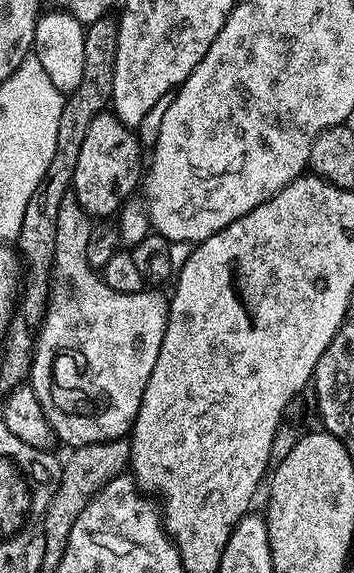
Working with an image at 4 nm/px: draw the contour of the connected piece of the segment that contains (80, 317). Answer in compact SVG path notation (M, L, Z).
M67 197L64 201L60 201L60 209L56 213L56 253L50 277L50 300L46 306L44 321L36 331L34 360L30 366L28 380L28 386L36 395L36 401L40 401L40 409L44 409L44 417L48 417L48 425L52 425L57 442L67 443L67 448L70 449L129 436L134 425L134 418L138 416L144 389L148 385L148 377L152 377L152 365L156 365L156 357L160 357L160 341L164 341L166 318L170 312L167 296L158 292L161 290L146 289L137 295L121 295L116 293L116 289L108 289L108 285L101 279L99 272L91 268L88 263L87 246L91 226L91 216L86 214L86 210L78 204L77 200Z

